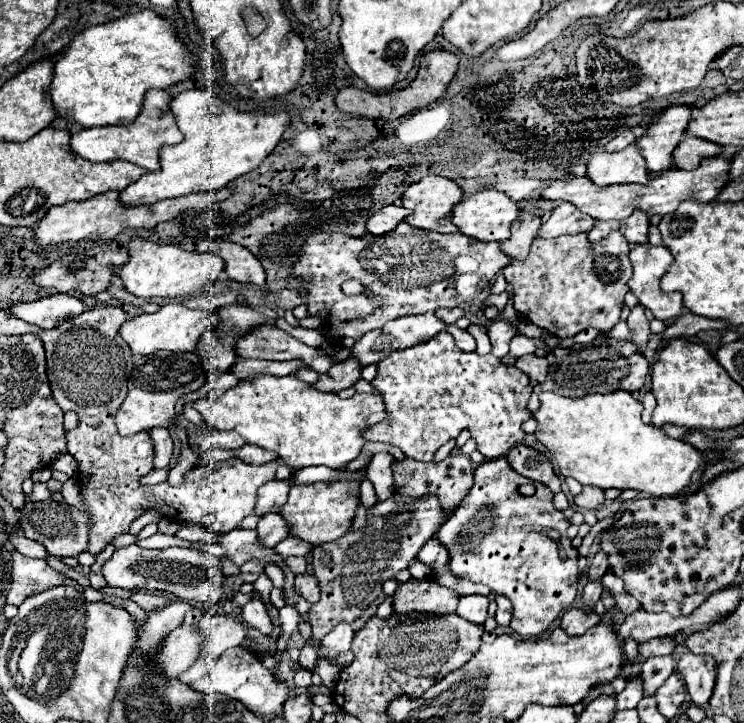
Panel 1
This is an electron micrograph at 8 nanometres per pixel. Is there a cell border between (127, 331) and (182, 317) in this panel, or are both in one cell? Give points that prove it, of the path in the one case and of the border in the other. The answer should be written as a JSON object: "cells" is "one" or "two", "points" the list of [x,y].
{"cells":"one","points":[[182,318]]}

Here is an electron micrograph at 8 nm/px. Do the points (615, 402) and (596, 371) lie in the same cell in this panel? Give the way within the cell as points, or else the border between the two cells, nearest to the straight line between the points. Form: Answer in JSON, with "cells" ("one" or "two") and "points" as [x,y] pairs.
{"cells":"two","points":[[532,415],[539,409],[540,397],[543,392],[552,392],[567,398],[584,398],[591,394],[608,394],[616,391],[631,393]]}

